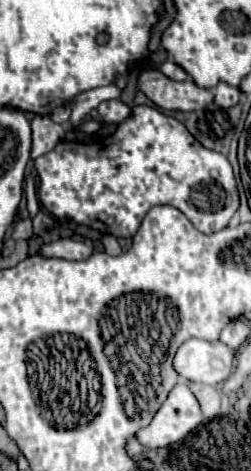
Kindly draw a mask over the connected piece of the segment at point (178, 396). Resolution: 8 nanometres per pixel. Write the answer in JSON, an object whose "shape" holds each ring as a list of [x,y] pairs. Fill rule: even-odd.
{"shape":[[[178,383],[168,393],[162,407],[156,411],[152,421],[136,431],[136,441],[146,449],[168,447],[172,443],[182,441],[190,431],[194,431],[202,423],[202,411],[188,389],[188,385]]]}

